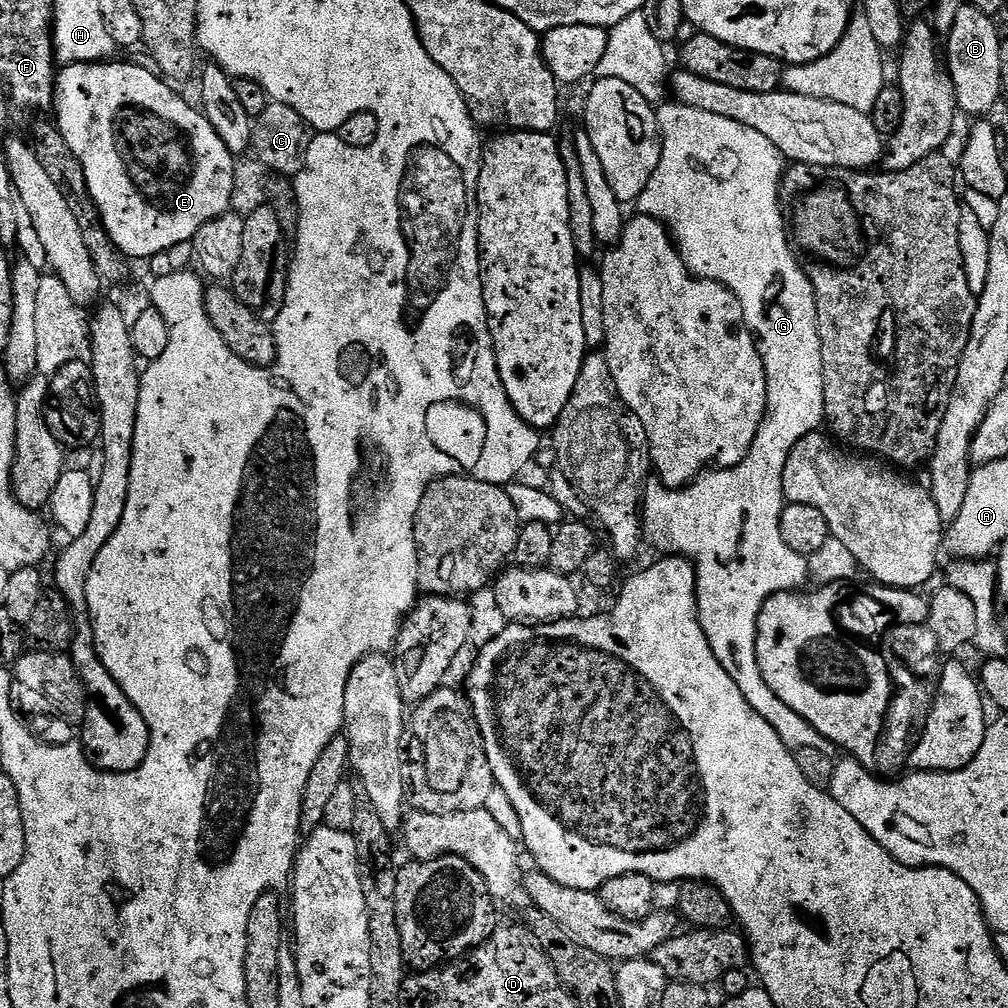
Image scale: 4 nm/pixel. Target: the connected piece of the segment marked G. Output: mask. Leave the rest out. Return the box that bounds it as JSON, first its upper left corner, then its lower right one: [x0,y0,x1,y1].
[634,103,834,753]

